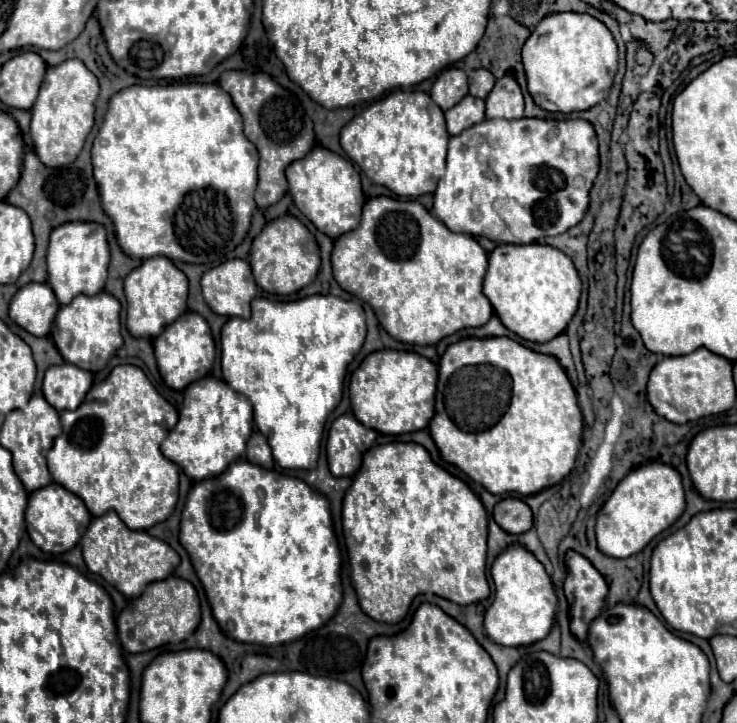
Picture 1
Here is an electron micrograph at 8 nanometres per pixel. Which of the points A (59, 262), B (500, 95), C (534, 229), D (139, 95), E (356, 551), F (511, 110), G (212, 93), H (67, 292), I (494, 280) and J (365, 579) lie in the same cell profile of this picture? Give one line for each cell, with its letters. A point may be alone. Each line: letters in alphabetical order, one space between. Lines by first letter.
A H
B F
C
D G
E J
I

